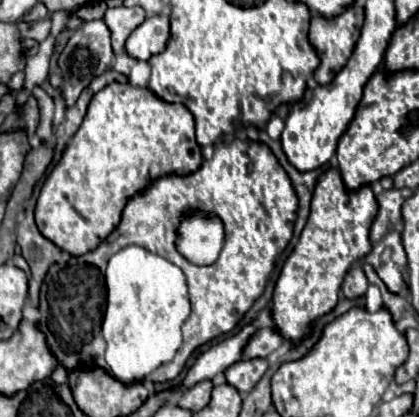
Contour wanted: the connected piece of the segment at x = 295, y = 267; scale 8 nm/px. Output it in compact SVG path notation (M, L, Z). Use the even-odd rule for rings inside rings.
M329 167L319 175L311 199L311 215L301 231L299 243L287 257L273 291L271 317L275 321L275 329L283 337L297 343L309 333L309 323L313 319L329 313L337 305L339 287L347 269L371 251L369 229L377 209L379 205L371 185L359 187L359 191L347 191L339 169L335 167Z

